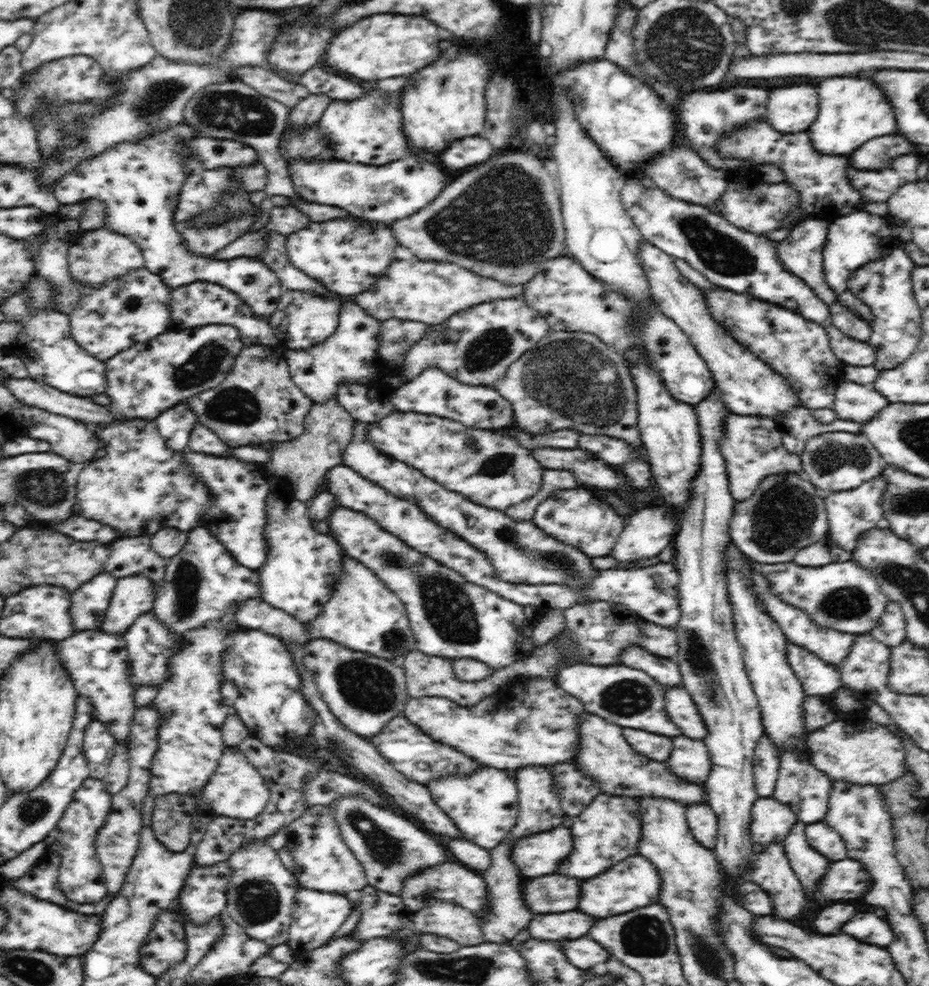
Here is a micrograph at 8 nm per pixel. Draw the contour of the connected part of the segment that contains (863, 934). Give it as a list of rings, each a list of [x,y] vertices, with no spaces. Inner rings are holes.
[[[872,911],[856,914],[850,922],[842,926],[842,932],[846,932],[848,936],[854,936],[856,940],[874,944],[874,946],[888,946],[894,940],[888,920],[885,917],[878,917]]]

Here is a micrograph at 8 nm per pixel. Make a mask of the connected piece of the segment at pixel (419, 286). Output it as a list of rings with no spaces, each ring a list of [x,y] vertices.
[[[414,256],[408,260],[396,260],[386,272],[370,287],[360,294],[353,295],[351,301],[361,306],[366,314],[384,322],[390,318],[422,322],[426,325],[437,325],[457,312],[498,299],[520,298],[525,284],[505,284],[493,278],[484,278],[464,270],[456,263],[446,261],[422,260]]]

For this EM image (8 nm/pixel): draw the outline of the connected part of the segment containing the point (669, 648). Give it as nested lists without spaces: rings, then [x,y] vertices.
[[[644,621],[642,636],[638,644],[648,652],[666,659],[676,656],[679,646],[673,629]]]

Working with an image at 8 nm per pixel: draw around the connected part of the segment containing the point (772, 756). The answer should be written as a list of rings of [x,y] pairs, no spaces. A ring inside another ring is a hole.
[[[764,733],[754,755],[754,784],[759,797],[770,797],[778,778],[780,750]]]

